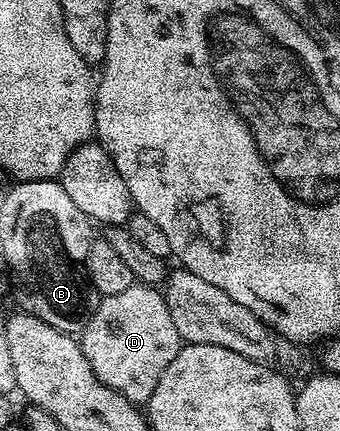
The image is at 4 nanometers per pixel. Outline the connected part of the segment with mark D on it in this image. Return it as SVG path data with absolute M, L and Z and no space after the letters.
M133 283L118 295L100 297L78 340L96 378L137 407L154 395L162 371L174 363L174 355L182 348L163 292L157 286L141 283Z

